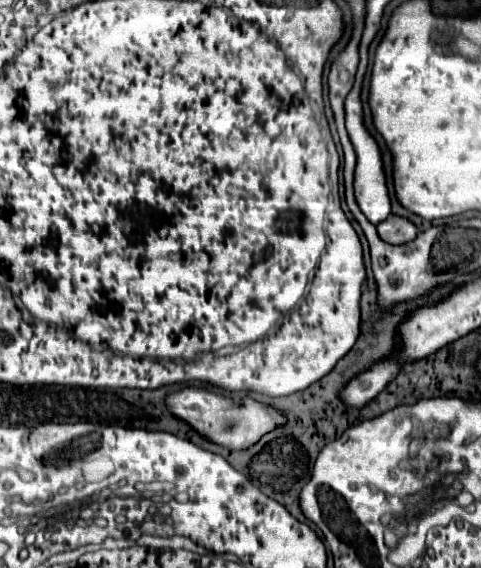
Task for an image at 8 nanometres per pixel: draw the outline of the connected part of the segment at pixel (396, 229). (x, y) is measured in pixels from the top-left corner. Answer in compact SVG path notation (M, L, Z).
M390 216L386 218L384 222L380 222L376 226L378 230L378 236L384 240L384 242L390 242L390 244L406 244L410 240L416 238L416 226L412 222L408 222L406 218L400 218L400 216Z

